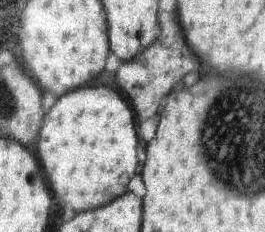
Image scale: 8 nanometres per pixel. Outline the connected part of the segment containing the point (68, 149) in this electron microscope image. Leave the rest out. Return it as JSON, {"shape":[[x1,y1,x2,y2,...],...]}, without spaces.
{"shape":[[80,87,56,99,48,114,44,115,36,153,45,172,50,192,55,194,57,210,70,206,76,214,99,209,122,196,130,179,138,172,138,136,134,112,122,96,110,88]]}

